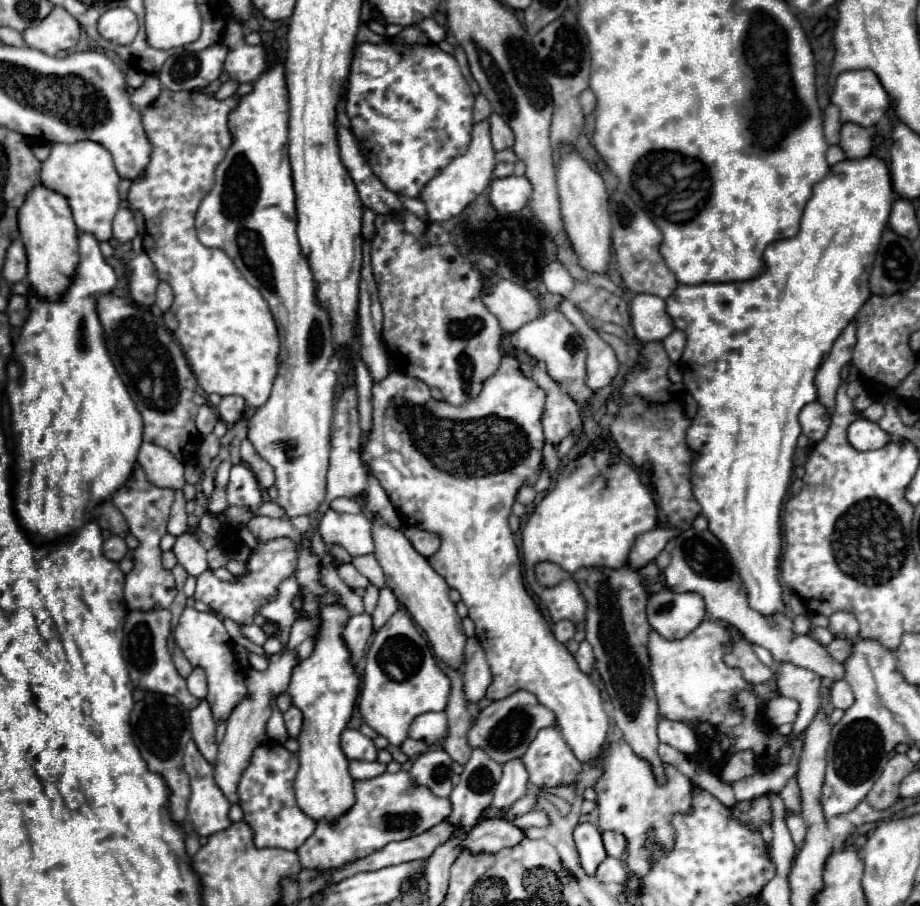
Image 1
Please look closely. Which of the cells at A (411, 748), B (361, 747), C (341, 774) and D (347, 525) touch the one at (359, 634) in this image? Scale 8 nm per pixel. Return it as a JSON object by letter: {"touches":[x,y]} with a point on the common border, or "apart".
{"A":"apart","B":"apart","C":{"touches":[345,643]},"D":"apart"}

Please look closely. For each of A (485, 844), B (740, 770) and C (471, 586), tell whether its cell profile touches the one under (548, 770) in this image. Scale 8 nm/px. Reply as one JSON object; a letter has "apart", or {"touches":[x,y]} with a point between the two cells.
{"A":"apart","B":"apart","C":{"touches":[568,744]}}

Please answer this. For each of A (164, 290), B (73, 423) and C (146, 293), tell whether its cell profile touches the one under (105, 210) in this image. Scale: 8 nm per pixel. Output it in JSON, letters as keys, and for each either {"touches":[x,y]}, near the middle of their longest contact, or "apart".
{"A":"apart","B":{"touches":[92,233]},"C":"apart"}

